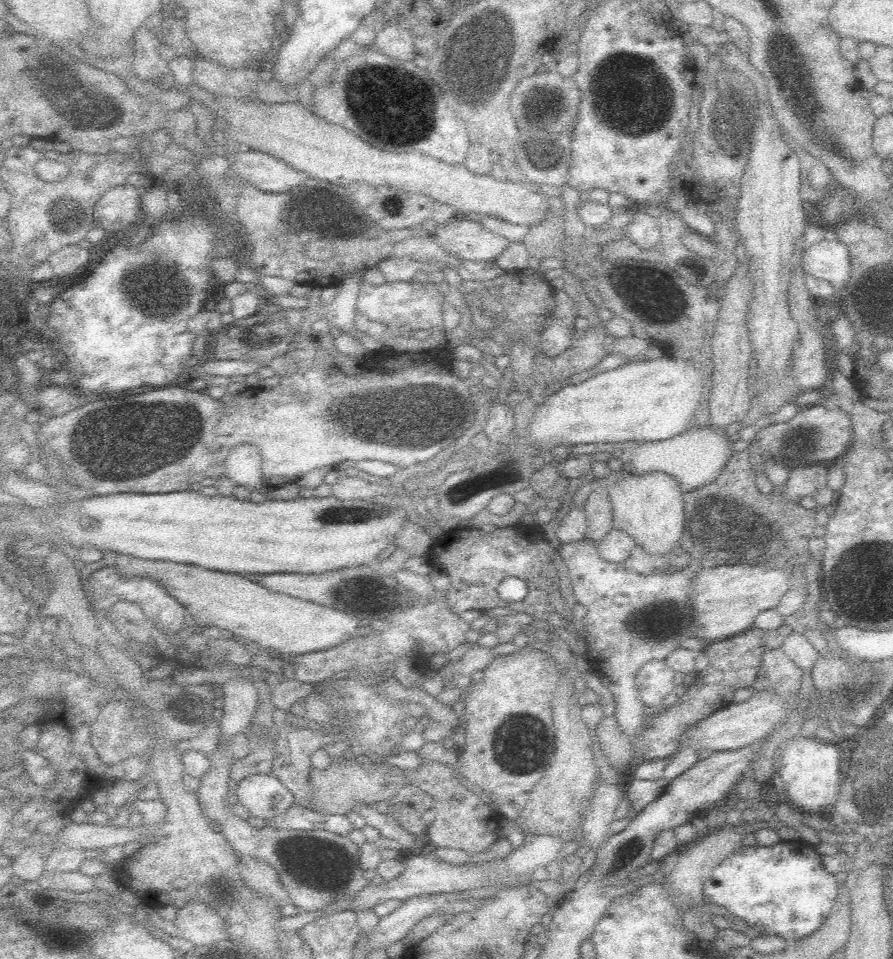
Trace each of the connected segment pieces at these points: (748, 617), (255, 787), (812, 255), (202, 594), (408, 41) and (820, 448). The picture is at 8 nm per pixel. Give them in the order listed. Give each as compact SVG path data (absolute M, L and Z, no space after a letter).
M718 566L718 568L702 568L694 578L692 588L692 604L696 616L698 638L704 640L722 640L728 636L736 636L752 628L754 618L762 610L770 610L778 604L780 596L790 588L790 576L782 568L774 566Z
M270 772L244 778L235 793L240 804L256 818L274 818L295 804L293 794Z
M822 240L808 248L803 254L803 270L812 276L826 276L826 281L830 281L835 289L842 286L842 282L848 282L850 278L850 254L844 248L842 242L828 242Z
M122 556L111 565L124 577L150 577L160 580L162 587L188 612L186 618L198 622L198 626L216 626L230 632L234 638L244 638L244 642L258 649L275 650L281 654L308 654L328 650L344 640L348 640L356 626L358 618L352 618L348 612L338 612L308 600L296 600L284 594L274 594L262 584L242 578L238 574L220 572L208 568L198 568L194 564L174 564L166 560L140 560L132 556Z
M387 24L384 30L378 32L371 46L380 50L388 58L402 61L414 60L420 52L414 52L412 38L406 36L406 32L398 26L399 24Z
M821 404L798 411L793 418L786 422L775 423L759 428L751 444L760 450L761 454L771 456L776 460L794 460L802 464L802 443L814 446L812 457L818 460L830 460L844 455L852 445L853 430L851 416L844 408L826 408Z

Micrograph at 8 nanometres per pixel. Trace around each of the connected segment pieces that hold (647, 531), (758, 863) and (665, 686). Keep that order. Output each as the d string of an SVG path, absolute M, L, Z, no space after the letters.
M664 472L626 476L610 486L609 497L613 507L613 528L632 536L634 542L640 544L648 554L664 554L680 540L684 524L684 500L672 476Z
M790 836L784 838L778 844L770 848L764 848L757 843L754 846L736 848L729 856L726 856L718 866L715 866L704 885L704 894L718 906L724 906L729 917L735 920L744 920L748 927L760 930L760 934L778 935L788 942L794 942L810 936L814 930L820 928L820 920L824 920L830 914L834 904L834 898L838 896L840 884L831 871L826 872L822 868L820 856L816 854L814 842L788 842Z
M646 662L636 674L638 697L643 705L661 706L662 701L669 693L673 693L679 681L676 672L664 662Z

